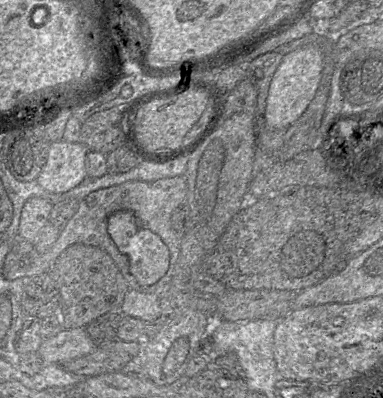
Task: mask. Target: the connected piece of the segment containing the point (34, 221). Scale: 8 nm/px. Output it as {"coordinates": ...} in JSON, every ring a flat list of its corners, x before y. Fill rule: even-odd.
{"coordinates":[[41,197,29,198,21,212,18,234,34,243,40,230,49,222,53,204]]}

